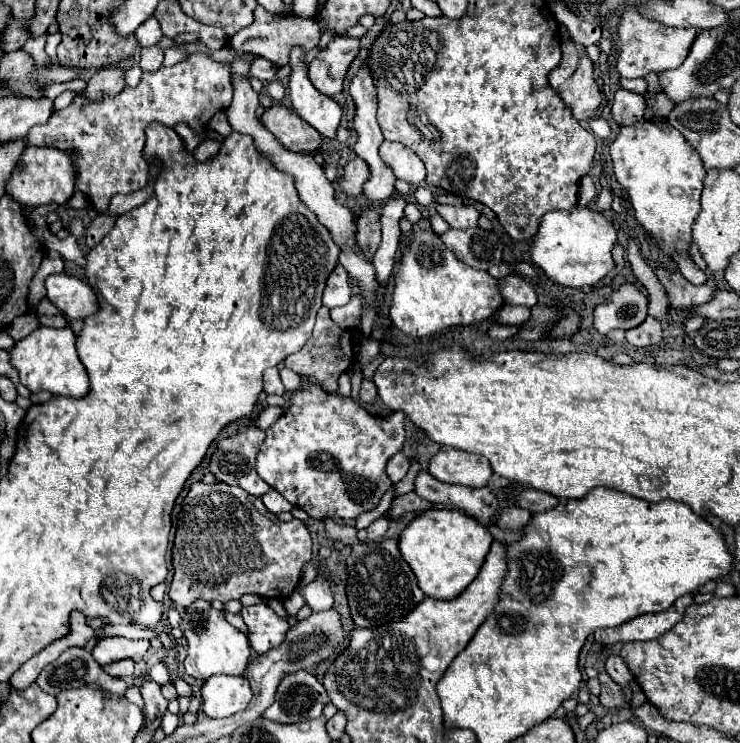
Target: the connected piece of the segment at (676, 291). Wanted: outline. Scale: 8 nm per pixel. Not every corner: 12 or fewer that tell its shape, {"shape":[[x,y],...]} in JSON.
{"shape":[[656,273],[668,293],[670,305],[694,309],[716,291],[688,283],[680,273]]}

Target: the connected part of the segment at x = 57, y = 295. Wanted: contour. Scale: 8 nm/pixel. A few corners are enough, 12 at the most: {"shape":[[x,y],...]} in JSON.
{"shape":[[66,273],[44,281],[46,297],[70,319],[96,311],[92,289]]}

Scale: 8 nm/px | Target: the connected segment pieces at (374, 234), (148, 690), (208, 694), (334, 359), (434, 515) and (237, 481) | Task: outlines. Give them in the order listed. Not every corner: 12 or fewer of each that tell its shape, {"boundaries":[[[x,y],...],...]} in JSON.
{"boundaries":[[[372,205],[358,217],[358,245],[370,261],[380,245],[378,211]],[[146,681],[140,689],[144,727],[166,713],[160,685]],[[212,675],[202,685],[202,711],[230,717],[250,703],[246,677]],[[322,307],[308,343],[286,367],[336,393],[352,365],[354,333]],[[430,509],[400,533],[418,587],[460,595],[490,531],[458,509]],[[246,425],[218,443],[210,473],[254,497],[270,491],[256,475],[264,431]]]}

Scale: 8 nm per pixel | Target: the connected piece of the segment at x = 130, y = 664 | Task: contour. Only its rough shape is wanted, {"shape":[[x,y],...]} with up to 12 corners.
{"shape":[[132,659],[116,661],[104,667],[112,677],[132,677]]}

